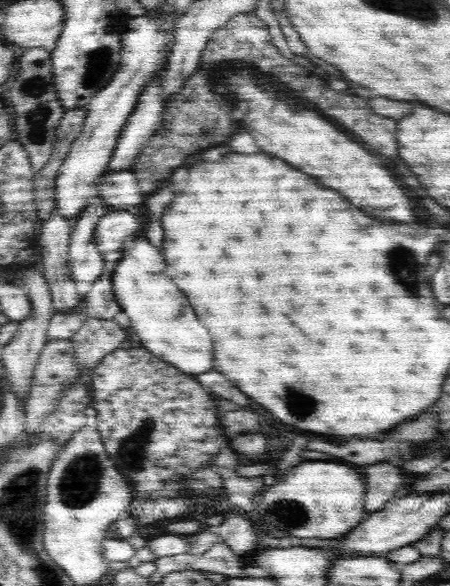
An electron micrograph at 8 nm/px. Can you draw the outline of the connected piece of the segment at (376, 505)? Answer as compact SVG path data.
M380 462L374 466L364 466L360 472L366 476L366 512L377 512L386 508L393 500L396 490L402 492L407 482L407 475L392 463Z

